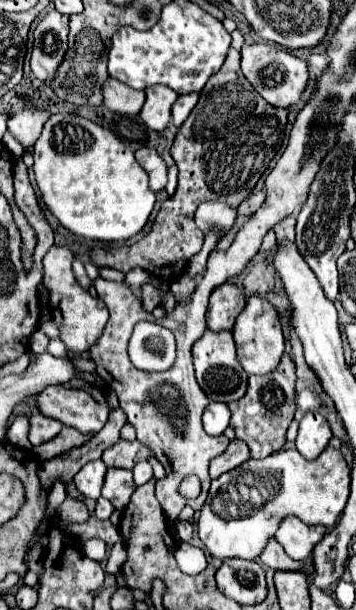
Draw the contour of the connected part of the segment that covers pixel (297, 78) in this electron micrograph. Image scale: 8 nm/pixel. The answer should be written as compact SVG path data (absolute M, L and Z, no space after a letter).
M255 42L241 48L241 70L251 86L273 106L291 108L301 98L307 86L307 62L297 58L291 50L273 42Z

